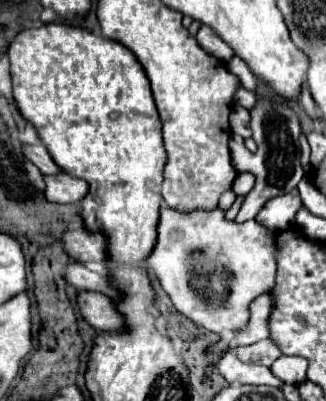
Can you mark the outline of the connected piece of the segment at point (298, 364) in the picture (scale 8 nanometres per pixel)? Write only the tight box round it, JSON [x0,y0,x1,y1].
[271,356,307,384]

